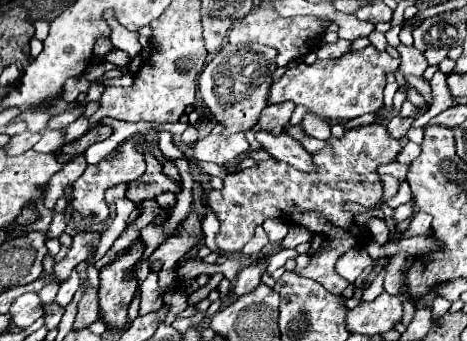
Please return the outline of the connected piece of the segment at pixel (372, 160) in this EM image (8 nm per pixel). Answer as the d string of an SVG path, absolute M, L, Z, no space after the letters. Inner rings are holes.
M371 123L347 129L341 139L329 137L323 149L311 153L315 163L315 171L311 173L297 171L295 167L275 159L259 161L255 167L241 169L239 173L227 173L223 189L213 189L207 197L207 205L211 205L221 225L217 247L221 253L241 251L253 237L255 227L265 219L281 219L289 225L301 225L311 233L323 235L323 243L319 253L311 257L311 263L299 275L315 279L333 295L341 295L347 287L347 279L337 275L335 263L341 255L355 247L363 247L369 239L369 231L357 229L355 213L345 211L343 205L349 201L363 207L379 203L383 199L383 187L377 167L395 161L399 151L401 145L387 133L387 127L383 123Z

